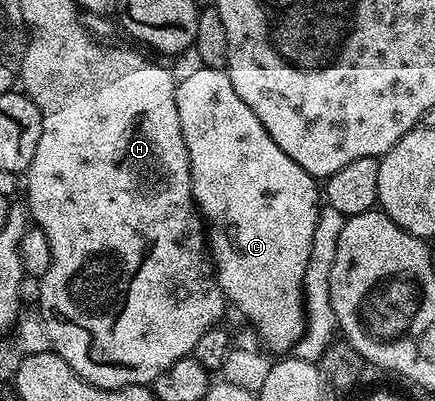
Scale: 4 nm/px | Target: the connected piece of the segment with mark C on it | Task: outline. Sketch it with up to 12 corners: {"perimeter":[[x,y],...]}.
{"perimeter":[[225,69],[174,98],[227,302],[305,331],[320,185]]}

